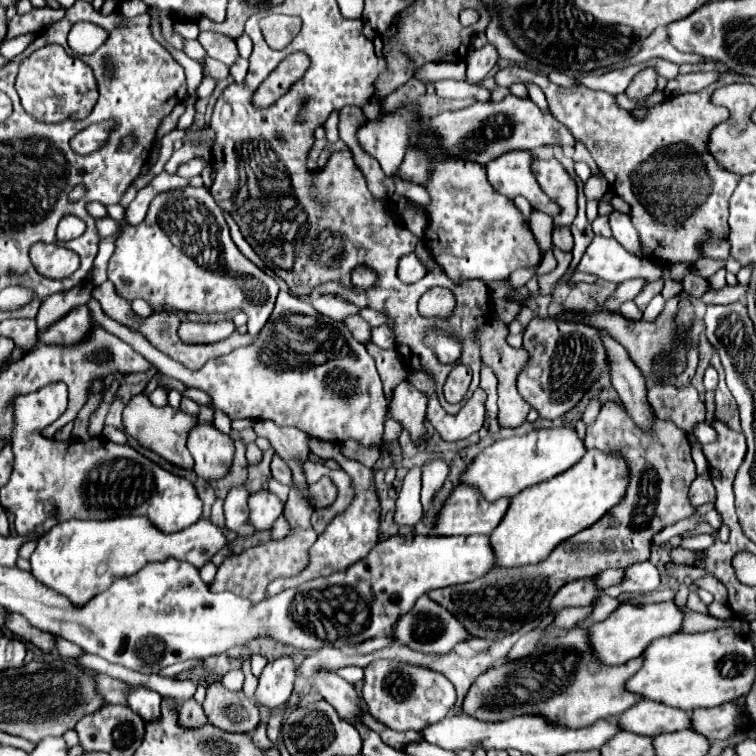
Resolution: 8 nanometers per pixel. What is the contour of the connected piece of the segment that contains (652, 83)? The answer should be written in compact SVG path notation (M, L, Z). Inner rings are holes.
M646 68L646 70L642 70L640 74L634 76L626 94L634 102L644 102L648 96L652 96L654 90L656 90L656 72L652 68Z

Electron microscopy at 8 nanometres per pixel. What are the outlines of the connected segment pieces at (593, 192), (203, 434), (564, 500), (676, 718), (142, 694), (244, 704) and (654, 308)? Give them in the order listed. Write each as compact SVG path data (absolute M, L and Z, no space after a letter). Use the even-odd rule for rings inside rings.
M602 172L592 174L592 176L586 180L586 184L584 184L584 194L586 194L588 200L592 200L592 198L598 198L598 200L600 200L606 190L608 190L608 182L604 180L604 174L602 174Z
M198 424L192 428L188 436L188 450L194 458L194 472L204 480L220 480L230 472L234 460L234 440L222 432L218 432L212 424Z
M590 450L576 468L512 496L504 520L490 536L492 552L496 552L496 566L518 568L526 564L540 564L560 542L592 526L614 504L618 504L626 492L626 484L628 468L620 456Z
M640 700L628 708L618 718L620 730L640 734L640 736L658 736L662 732L674 732L690 728L690 714L666 704L652 700Z
M130 686L130 690L126 692L126 702L146 722L160 718L160 702L162 702L162 696L158 692L152 692L150 688Z
M220 682L208 686L202 706L208 722L228 732L252 732L258 724L258 708L244 692L232 692Z
M658 294L658 296L654 296L654 298L650 300L650 304L646 306L644 318L646 318L646 320L654 320L654 318L662 312L662 308L664 308L664 298Z

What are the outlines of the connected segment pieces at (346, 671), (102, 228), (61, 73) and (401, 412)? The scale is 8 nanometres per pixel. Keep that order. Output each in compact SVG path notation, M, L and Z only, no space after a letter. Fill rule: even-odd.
M348 666L348 668L340 668L336 670L336 674L340 674L344 680L348 680L350 684L356 684L362 680L362 668L354 668L354 666Z
M106 216L106 218L96 218L96 230L98 230L100 240L104 240L104 238L108 238L108 236L114 236L114 234L120 230L120 222L112 220L110 216Z
M48 44L32 52L20 64L20 78L16 78L16 92L20 96L22 108L34 118L44 122L62 122L68 116L82 120L92 112L98 96L92 68L88 68L88 64L84 64L80 58L70 56L58 44Z
M402 380L390 400L390 416L400 420L400 424L410 430L412 440L424 440L424 414L428 398L416 390L408 380Z

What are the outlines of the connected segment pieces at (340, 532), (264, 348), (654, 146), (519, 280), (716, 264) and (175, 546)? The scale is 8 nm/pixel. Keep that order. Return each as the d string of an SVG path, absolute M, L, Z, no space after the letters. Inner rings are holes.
M340 458L338 460L340 468L350 476L352 480L352 488L354 488L354 498L350 502L350 506L336 514L330 524L326 526L326 530L318 536L318 540L312 544L308 556L310 556L310 562L308 566L304 568L304 572L296 574L296 576L290 576L290 578L280 578L280 580L274 580L270 586L268 586L268 594L278 594L286 588L292 588L292 586L300 586L302 582L306 580L312 580L312 578L318 578L318 576L328 576L332 572L338 572L338 570L344 570L348 568L350 564L358 562L360 558L364 558L374 546L376 542L380 540L380 500L378 500L378 490L376 490L376 482L374 482L374 472L372 468L366 468L362 466L360 462L356 460L350 460L350 458Z
M290 292L278 294L276 308L268 318L268 324L264 324L252 344L236 348L228 356L220 356L220 360L208 360L200 372L180 366L176 360L152 348L144 336L130 332L130 328L108 318L96 300L90 300L86 306L90 309L92 320L108 332L128 344L138 344L138 352L152 360L158 372L180 380L188 388L204 390L212 398L210 408L224 412L230 420L272 420L278 426L300 428L308 438L318 438L332 444L354 440L360 446L376 446L384 452L382 436L388 400L382 392L382 380L376 372L374 358L366 352L364 344L360 344L350 332L344 332L346 326L342 322L324 318L312 308L312 304ZM334 332L344 332L348 336L344 350L332 342Z
M516 64L502 68L494 78L498 86L512 86L512 84L526 84L532 82L540 86L550 102L552 116L562 122L576 140L584 142L606 176L612 176L608 182L612 190L624 198L632 206L632 224L640 232L640 240L644 244L644 254L650 260L660 260L664 264L678 264L688 262L694 264L700 254L696 252L698 242L704 238L704 232L710 230L716 236L728 236L728 200L740 180L740 176L732 172L724 172L716 160L706 150L706 138L708 132L728 118L728 108L714 106L712 104L712 92L720 86L732 84L732 82L744 82L744 76L738 72L732 72L724 66L718 66L720 80L710 84L708 88L696 92L696 94L680 94L676 98L664 100L650 108L648 116L644 120L634 120L628 116L626 110L616 106L616 100L612 94L600 92L600 90L588 90L584 86L578 88L560 88L548 80L548 76L540 76L532 70L524 70Z
M538 264L534 268L520 268L520 270L516 270L516 272L510 274L510 282L514 286L524 286L530 278L536 276L536 270L538 270Z
M700 259L694 265L694 272L707 279L723 268L723 262L726 260Z
M140 516L128 518L114 518L114 520L68 520L56 524L50 532L46 532L40 540L36 550L30 556L32 574L44 586L60 592L72 604L86 604L92 596L110 588L116 578L132 576L144 564L154 560L178 558L202 568L218 550L226 544L224 532L214 526L210 520L198 520L186 530L164 534L156 530L150 520Z

